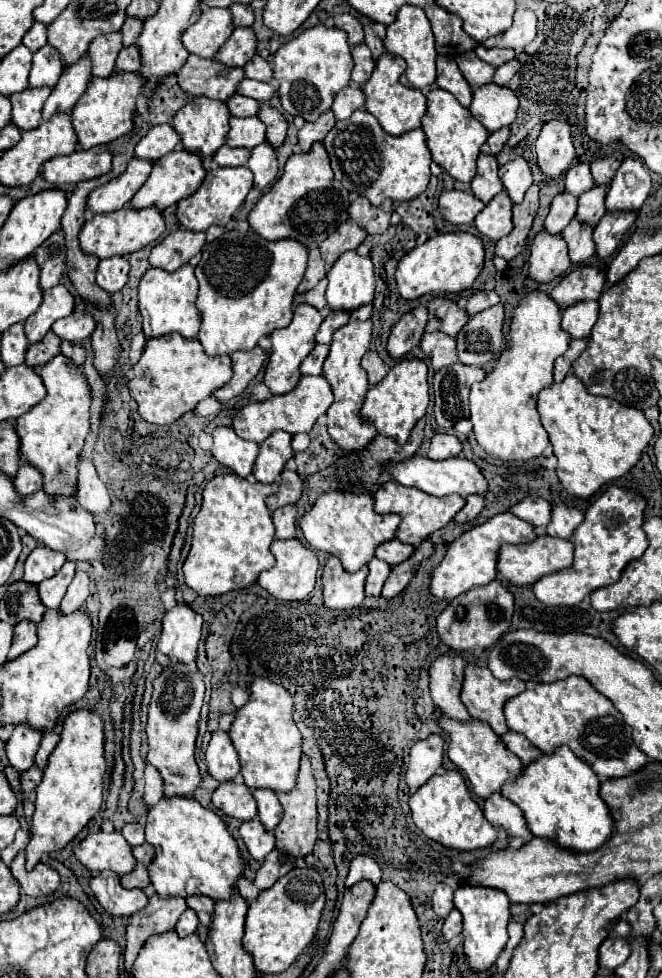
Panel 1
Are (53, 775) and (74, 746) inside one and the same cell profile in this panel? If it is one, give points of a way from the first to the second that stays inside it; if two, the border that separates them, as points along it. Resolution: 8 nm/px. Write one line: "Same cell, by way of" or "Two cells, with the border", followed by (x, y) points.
Same cell, by way of (58, 756)

